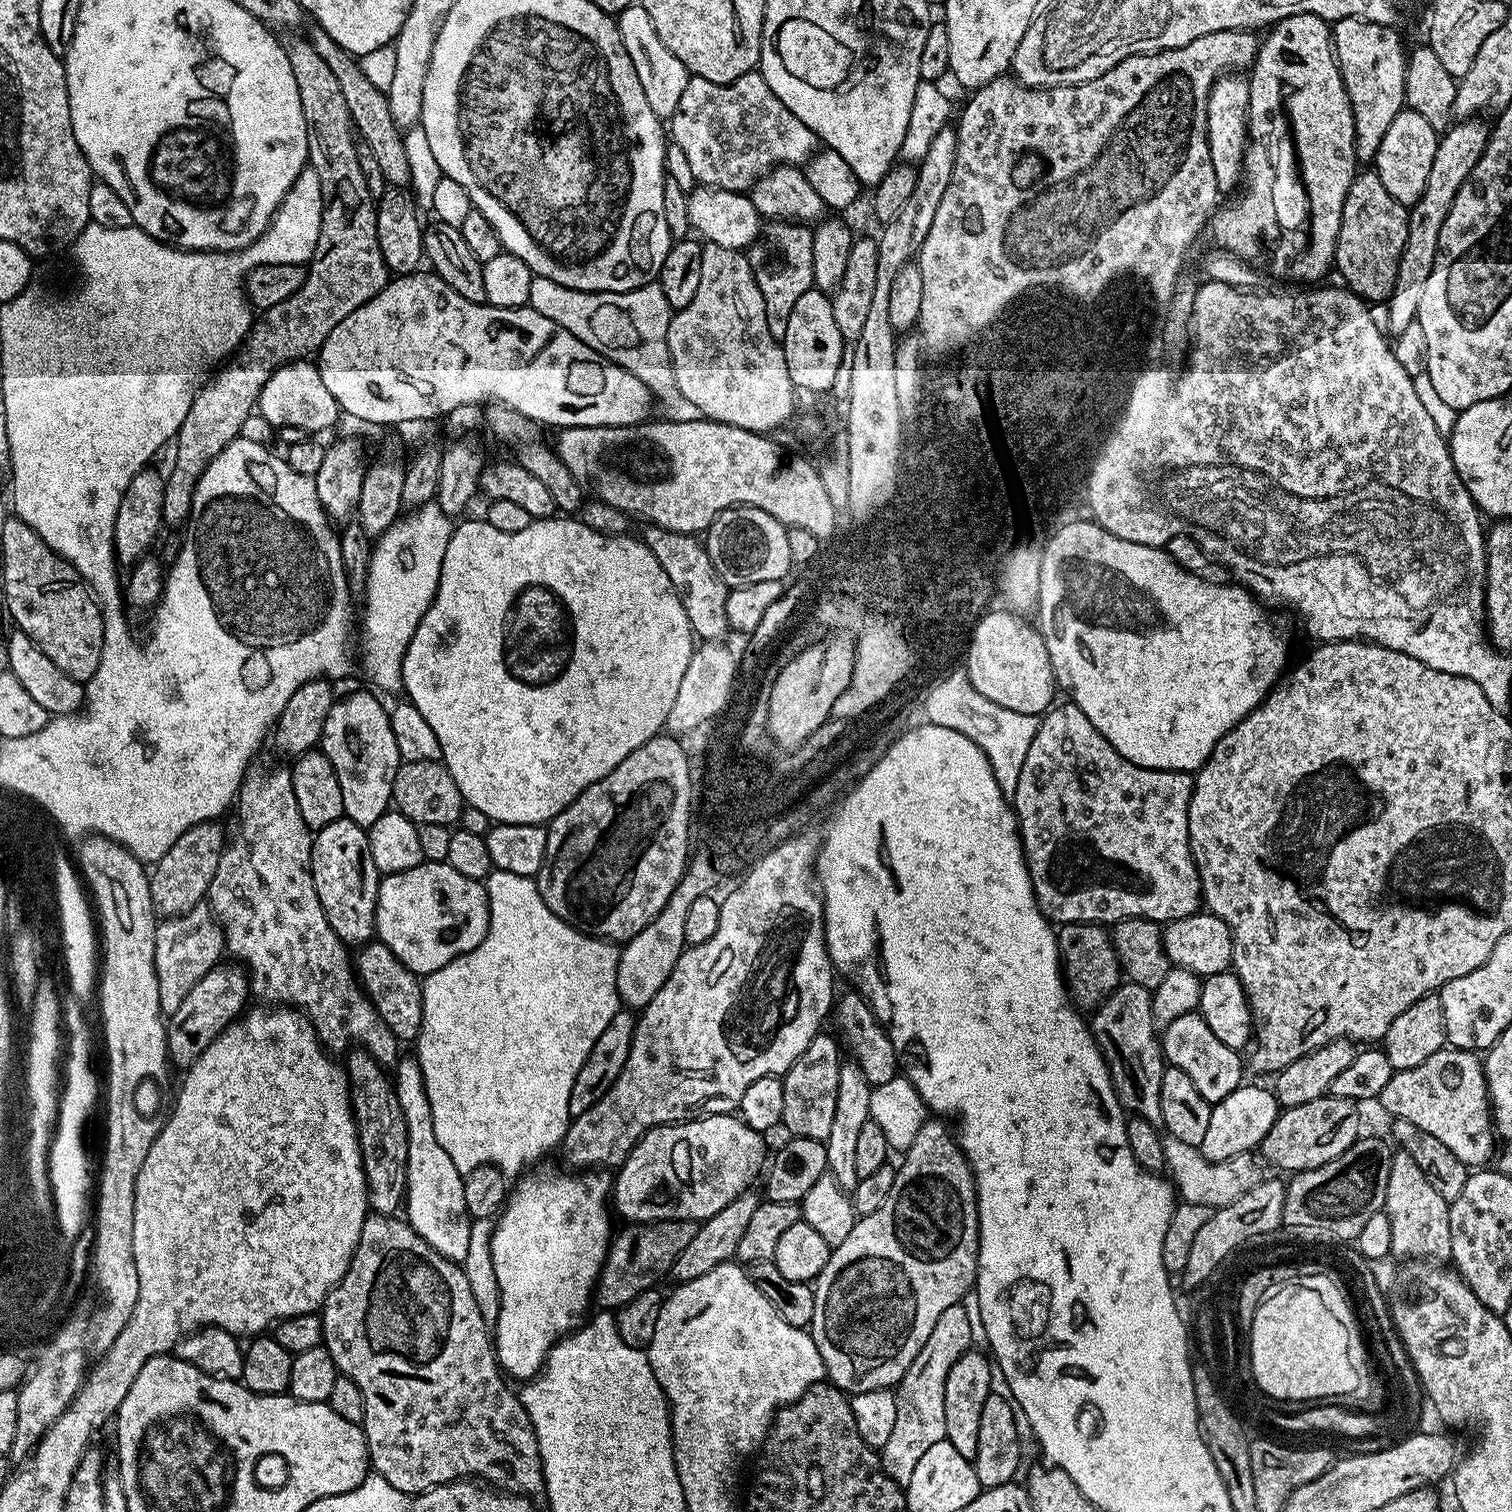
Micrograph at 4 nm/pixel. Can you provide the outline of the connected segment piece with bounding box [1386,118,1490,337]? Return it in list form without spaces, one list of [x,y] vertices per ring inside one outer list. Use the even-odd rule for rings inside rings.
[[[1464,118],[1453,123],[1439,137],[1434,162],[1430,166],[1430,178],[1426,178],[1426,190],[1422,190],[1422,198],[1418,203],[1411,205],[1408,213],[1406,246],[1398,262],[1394,290],[1386,301],[1389,310],[1388,332],[1393,337],[1399,336],[1406,326],[1416,322],[1418,302],[1422,302],[1422,293],[1426,281],[1430,279],[1430,270],[1434,270],[1434,258],[1438,250],[1438,234],[1442,234],[1442,222],[1446,222],[1446,214],[1450,214],[1450,206],[1454,206],[1454,198],[1458,198],[1458,190],[1474,170],[1478,158],[1482,158],[1488,145],[1489,131],[1489,125],[1487,123],[1484,125],[1480,118]]]

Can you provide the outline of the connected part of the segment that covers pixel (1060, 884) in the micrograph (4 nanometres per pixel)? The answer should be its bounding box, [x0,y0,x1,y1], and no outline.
[1010,702,1201,926]

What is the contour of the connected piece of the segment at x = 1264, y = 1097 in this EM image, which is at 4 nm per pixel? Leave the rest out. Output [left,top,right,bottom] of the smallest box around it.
[1199,1083,1282,1160]

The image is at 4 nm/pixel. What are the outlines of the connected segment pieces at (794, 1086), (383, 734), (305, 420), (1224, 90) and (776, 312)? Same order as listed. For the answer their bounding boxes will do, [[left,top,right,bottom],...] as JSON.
[[782,1034,842,1141],[319,692,402,825],[258,358,341,434],[1206,74,1249,193],[746,222,814,341]]

